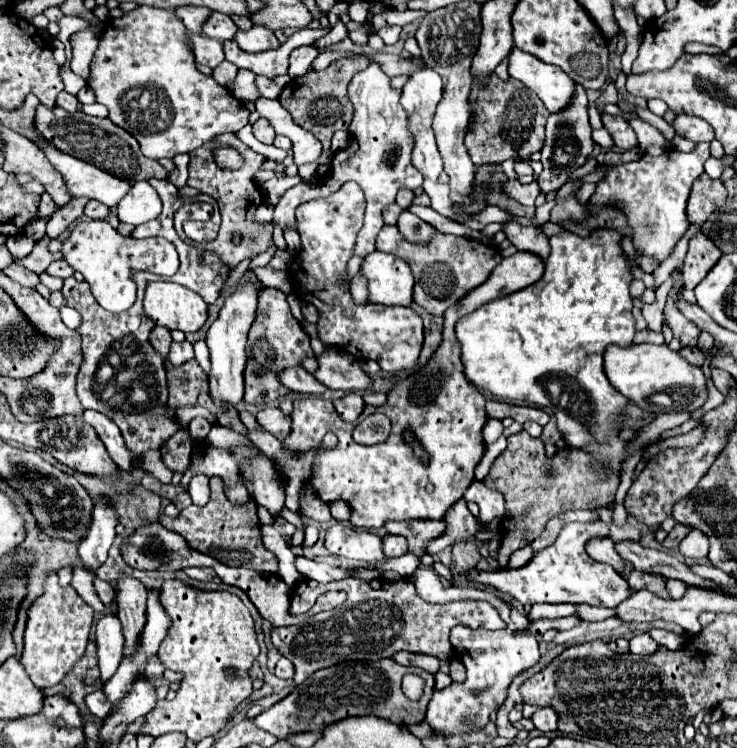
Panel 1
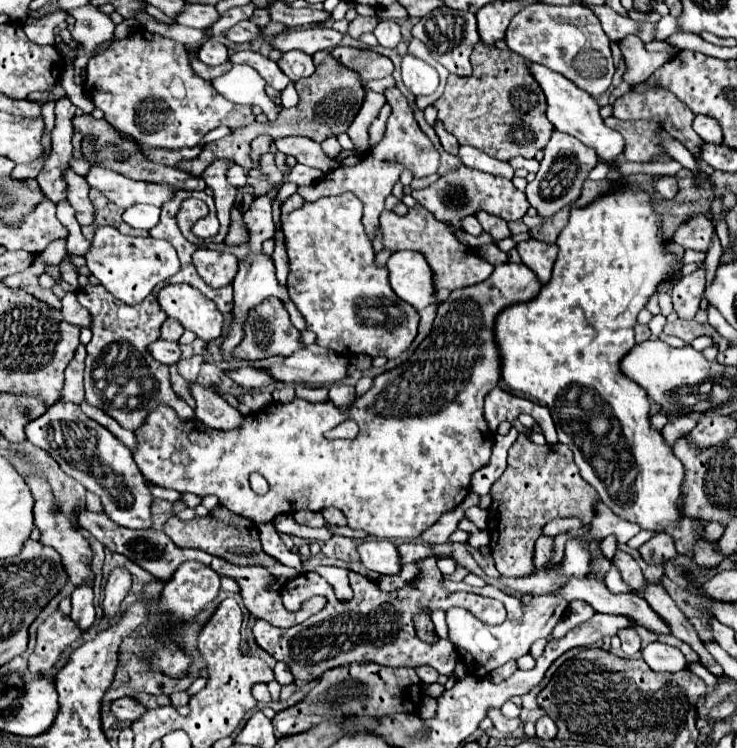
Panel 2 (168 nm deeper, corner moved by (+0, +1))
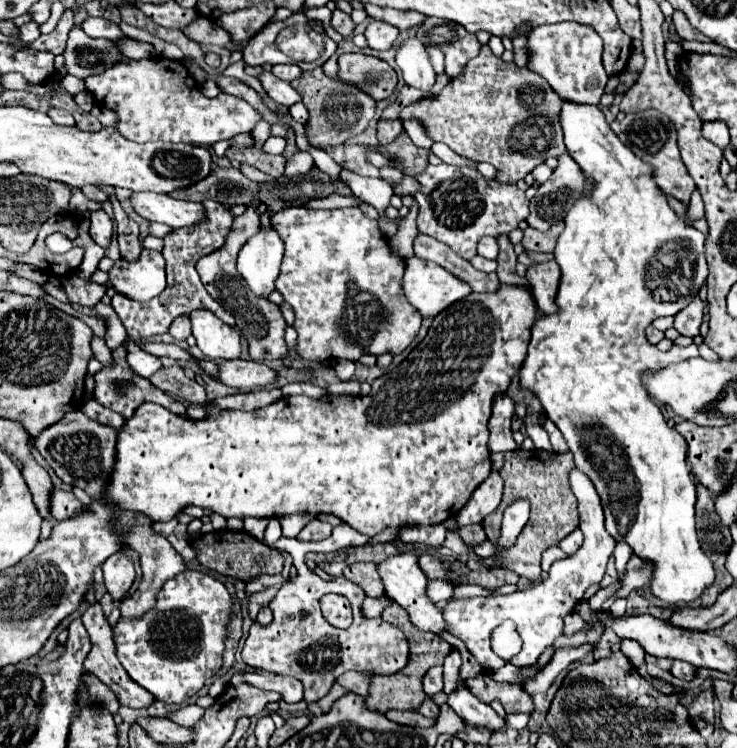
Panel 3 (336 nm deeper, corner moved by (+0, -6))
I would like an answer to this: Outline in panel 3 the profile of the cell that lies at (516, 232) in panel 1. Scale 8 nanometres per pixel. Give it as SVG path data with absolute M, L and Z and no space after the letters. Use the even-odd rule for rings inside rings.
M554 260L536 264L528 268L526 274L528 284L532 286L532 294L536 298L536 304L542 314L554 314L558 312L558 306L554 304L554 298L558 294L558 284L560 284L560 268Z

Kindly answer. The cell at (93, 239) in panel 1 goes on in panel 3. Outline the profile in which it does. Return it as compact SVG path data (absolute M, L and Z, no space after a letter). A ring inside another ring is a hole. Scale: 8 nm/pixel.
M144 250L138 262L126 262L120 258L108 274L116 292L132 300L146 302L166 288L164 266L166 262L160 252Z

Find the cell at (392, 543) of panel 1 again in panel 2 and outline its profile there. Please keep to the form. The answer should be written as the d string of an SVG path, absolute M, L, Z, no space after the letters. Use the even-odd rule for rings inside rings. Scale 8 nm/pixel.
M400 543L396 549L400 553L402 563L414 563L414 561L424 559L428 555L434 555L432 549L428 545L422 545L422 543Z

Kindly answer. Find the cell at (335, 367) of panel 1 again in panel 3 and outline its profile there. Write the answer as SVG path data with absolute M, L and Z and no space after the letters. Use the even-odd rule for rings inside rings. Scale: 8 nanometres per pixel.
M224 360L218 364L218 378L226 386L234 386L240 390L264 388L274 382L278 376L262 362L248 360Z

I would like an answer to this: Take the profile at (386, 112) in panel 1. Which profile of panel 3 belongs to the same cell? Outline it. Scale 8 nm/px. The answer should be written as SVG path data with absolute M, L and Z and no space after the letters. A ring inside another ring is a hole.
M386 120L382 126L378 126L378 132L376 132L378 142L382 146L394 142L400 134L402 134L402 120Z

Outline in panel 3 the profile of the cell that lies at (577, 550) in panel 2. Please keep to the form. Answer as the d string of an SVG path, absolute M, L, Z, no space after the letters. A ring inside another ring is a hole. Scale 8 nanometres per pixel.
M578 468L570 470L570 488L578 500L578 512L580 512L580 530L584 532L584 544L576 554L572 554L566 560L556 560L550 568L550 574L540 584L514 592L514 594L498 594L490 598L458 598L450 600L444 608L444 618L448 624L448 630L458 636L466 648L476 656L476 660L486 670L498 670L506 662L492 654L490 650L490 634L492 630L502 624L504 620L512 620L518 626L518 634L524 642L522 650L512 658L514 666L532 666L540 658L546 646L550 646L558 636L562 636L564 628L564 612L572 612L572 606L578 604L578 600L584 596L586 588L590 584L600 584L606 572L606 562L612 556L614 550L614 538L604 530L604 514L600 506L600 496L590 482L590 478L580 472Z

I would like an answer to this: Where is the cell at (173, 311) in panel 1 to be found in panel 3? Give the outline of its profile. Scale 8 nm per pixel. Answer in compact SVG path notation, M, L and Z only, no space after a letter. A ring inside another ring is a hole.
M194 310L192 318L192 334L198 340L198 348L210 360L234 360L240 358L240 334L216 318L208 310Z

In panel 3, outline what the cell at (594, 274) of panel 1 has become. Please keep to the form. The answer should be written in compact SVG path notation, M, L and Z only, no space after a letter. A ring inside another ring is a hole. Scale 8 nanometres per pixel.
M564 102L562 106L562 128L564 128L564 142L566 148L570 152L570 156L576 160L576 164L580 166L580 170L584 172L584 176L588 180L592 180L592 188L584 190L580 200L572 206L572 210L568 212L568 216L564 218L564 232L558 238L554 256L556 262L562 270L562 280L560 280L560 288L558 288L558 312L552 316L542 316L536 320L536 324L532 326L532 340L528 346L528 356L520 368L520 382L522 388L530 390L532 394L536 394L542 402L542 408L546 410L548 418L558 426L558 430L562 432L562 436L566 438L570 452L574 454L574 462L576 468L582 470L596 486L600 498L602 498L602 506L604 506L604 518L606 518L606 530L614 540L622 540L626 542L634 554L652 564L652 578L650 578L650 592L664 600L666 606L670 608L680 608L680 606L688 606L694 600L698 600L704 590L714 582L714 566L712 560L704 556L698 536L696 536L696 528L694 528L694 504L696 504L696 484L694 478L690 476L690 470L686 466L686 440L674 430L668 428L662 410L658 408L658 404L654 404L654 400L648 396L642 376L644 372L652 370L658 372L662 368L666 368L672 362L682 362L686 358L694 358L698 356L698 350L670 350L670 352L660 352L656 350L656 346L648 344L644 330L648 324L652 324L656 318L664 318L664 316L676 316L682 308L686 308L686 304L690 304L690 300L694 300L694 296L698 296L700 288L704 286L706 278L708 278L708 266L706 266L706 258L704 258L704 234L698 232L696 228L688 226L684 222L684 218L676 216L676 212L670 208L668 198L664 196L664 192L654 184L654 168L650 168L650 164L642 162L630 148L626 148L620 138L612 132L612 128L608 126L602 110L598 106L584 106L584 104L568 104Z

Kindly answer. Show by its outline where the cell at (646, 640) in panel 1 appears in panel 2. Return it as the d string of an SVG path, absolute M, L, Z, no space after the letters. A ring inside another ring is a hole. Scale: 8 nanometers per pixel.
M658 641L642 647L640 649L640 655L642 655L642 659L654 671L670 671L670 673L676 673L676 671L688 667L688 661L682 657L680 649L670 647L670 645L664 645L664 643L658 643Z

